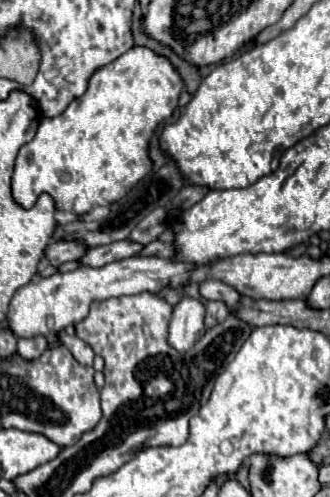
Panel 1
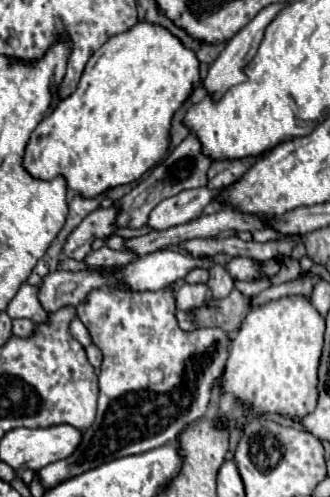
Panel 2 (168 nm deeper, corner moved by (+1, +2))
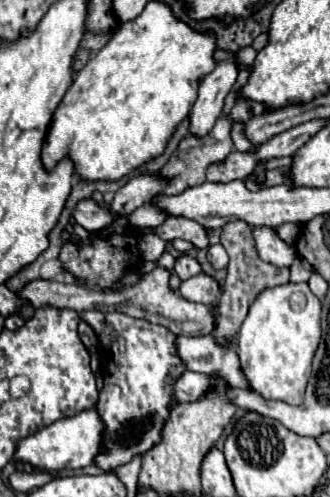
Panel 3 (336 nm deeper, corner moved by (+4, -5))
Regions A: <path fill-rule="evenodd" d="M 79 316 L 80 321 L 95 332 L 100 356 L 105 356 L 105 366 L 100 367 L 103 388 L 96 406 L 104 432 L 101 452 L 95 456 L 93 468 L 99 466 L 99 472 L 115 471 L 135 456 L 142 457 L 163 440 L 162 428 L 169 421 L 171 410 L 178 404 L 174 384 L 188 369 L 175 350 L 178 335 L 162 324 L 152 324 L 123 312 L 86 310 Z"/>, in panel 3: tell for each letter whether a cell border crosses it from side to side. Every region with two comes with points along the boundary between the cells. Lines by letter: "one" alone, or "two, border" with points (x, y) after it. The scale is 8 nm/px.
A: one

